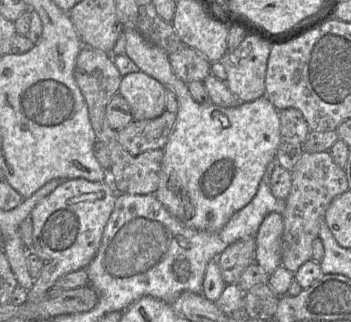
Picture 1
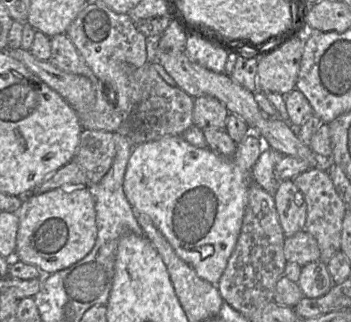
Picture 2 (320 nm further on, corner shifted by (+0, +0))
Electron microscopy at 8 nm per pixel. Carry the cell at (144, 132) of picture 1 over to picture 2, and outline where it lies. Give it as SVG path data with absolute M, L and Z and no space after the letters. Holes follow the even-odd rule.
M83 129L74 158L87 175L87 185L91 189L101 181L112 166L116 155L113 132Z

